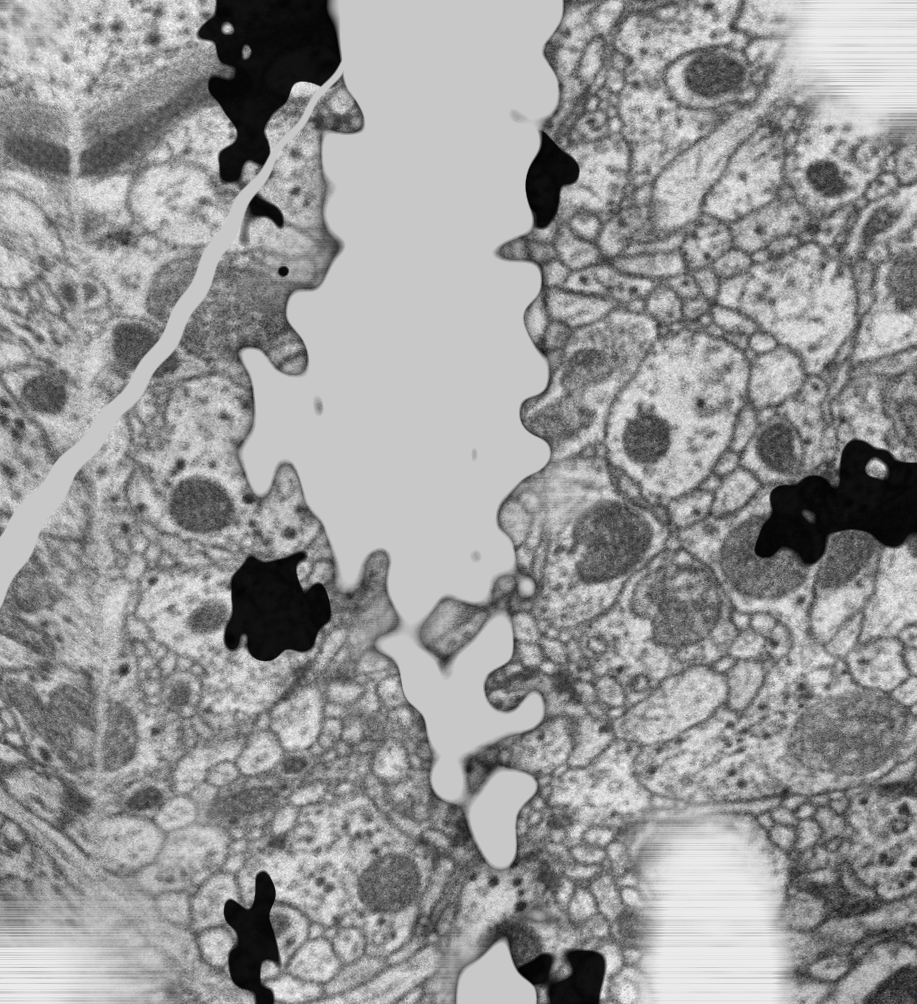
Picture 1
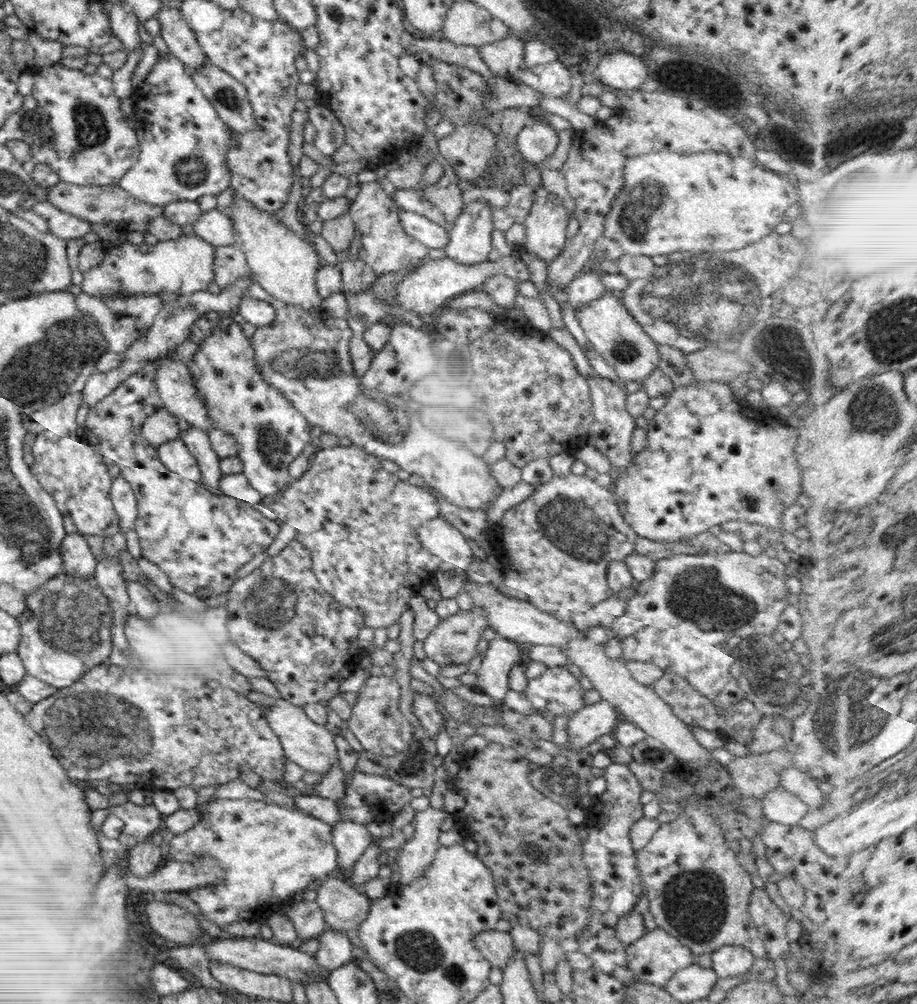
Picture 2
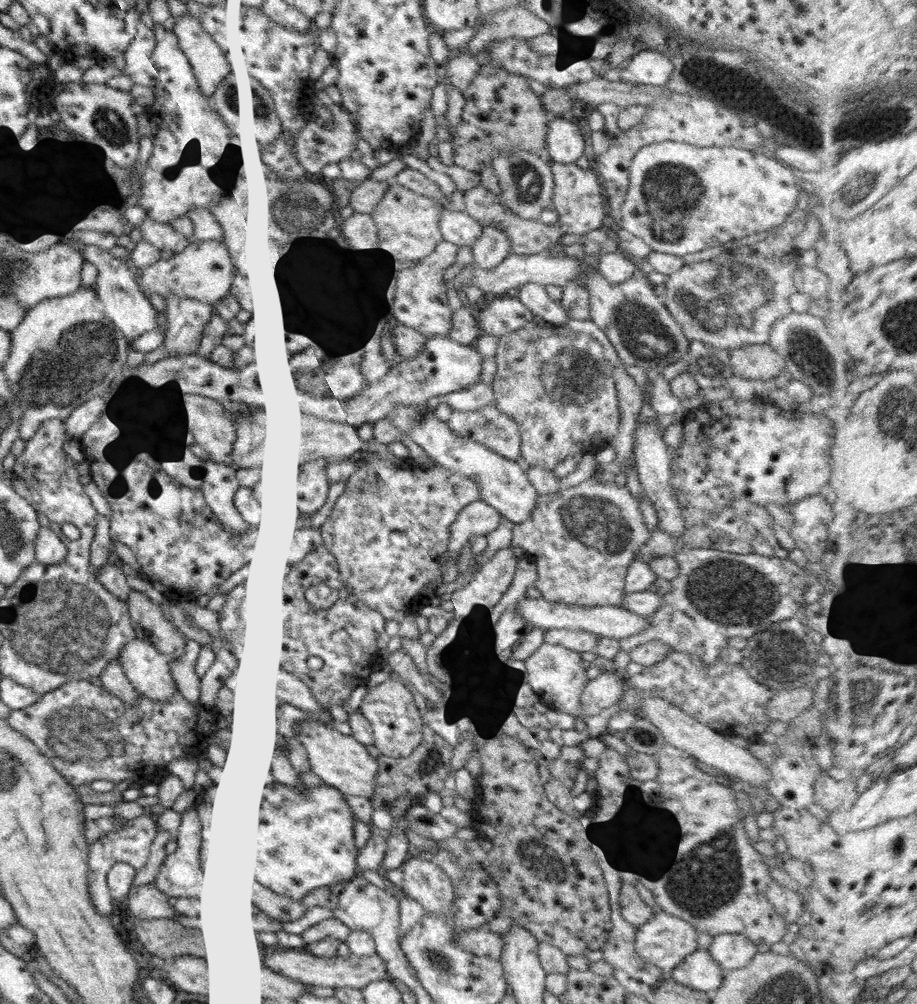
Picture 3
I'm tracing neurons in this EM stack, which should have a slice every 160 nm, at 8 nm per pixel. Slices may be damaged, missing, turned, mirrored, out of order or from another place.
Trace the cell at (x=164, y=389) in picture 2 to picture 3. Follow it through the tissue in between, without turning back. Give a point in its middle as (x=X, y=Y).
(x=212, y=424)

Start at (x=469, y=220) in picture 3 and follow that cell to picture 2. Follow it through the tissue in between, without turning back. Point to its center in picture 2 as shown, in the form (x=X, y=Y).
(x=433, y=235)

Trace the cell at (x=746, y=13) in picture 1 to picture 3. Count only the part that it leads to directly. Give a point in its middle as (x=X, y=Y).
(x=208, y=60)

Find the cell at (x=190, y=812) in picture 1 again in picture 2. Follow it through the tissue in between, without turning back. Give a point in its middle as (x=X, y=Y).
(x=780, y=807)

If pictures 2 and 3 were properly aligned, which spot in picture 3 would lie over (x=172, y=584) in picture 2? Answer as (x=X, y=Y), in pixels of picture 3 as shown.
(x=153, y=590)

